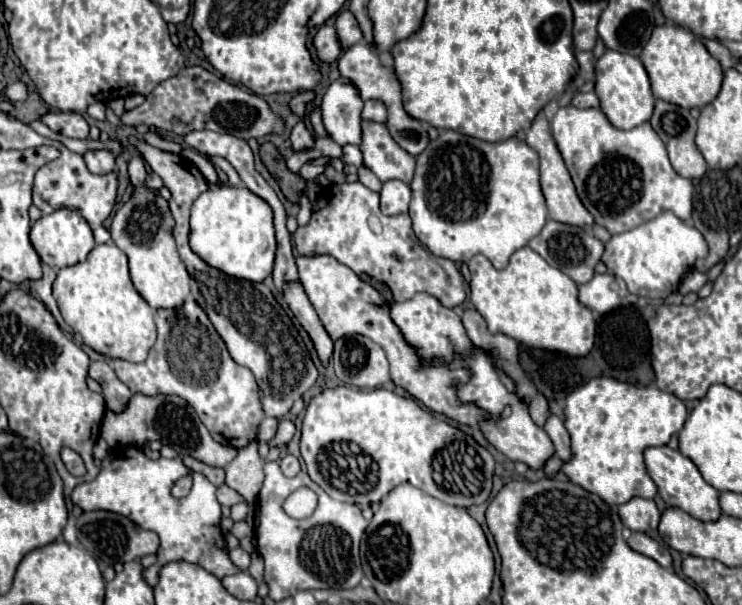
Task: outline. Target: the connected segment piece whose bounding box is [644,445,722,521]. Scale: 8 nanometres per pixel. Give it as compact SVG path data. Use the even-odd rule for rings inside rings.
M668 445L650 447L644 451L644 461L646 461L648 475L658 485L658 495L668 507L678 507L700 521L718 521L722 517L722 509L718 503L720 493L704 481L696 465L688 457L684 457L680 451L674 451Z

